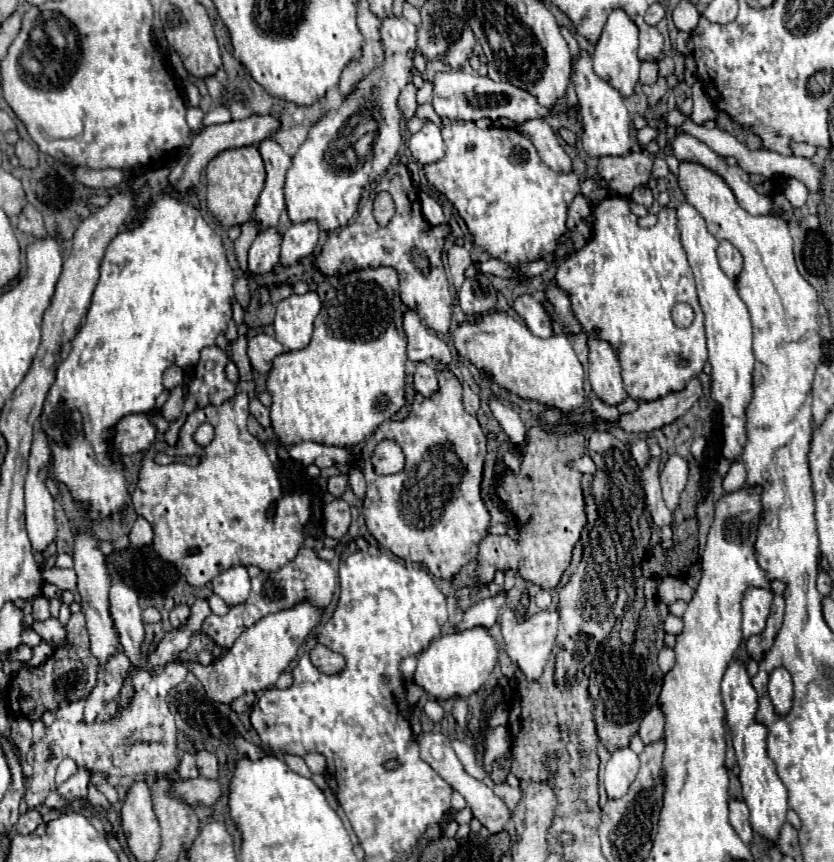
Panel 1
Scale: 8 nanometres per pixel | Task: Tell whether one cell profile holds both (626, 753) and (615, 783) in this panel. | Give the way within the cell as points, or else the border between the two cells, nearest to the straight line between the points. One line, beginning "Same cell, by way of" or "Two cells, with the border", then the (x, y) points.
Same cell, by way of (618, 768)

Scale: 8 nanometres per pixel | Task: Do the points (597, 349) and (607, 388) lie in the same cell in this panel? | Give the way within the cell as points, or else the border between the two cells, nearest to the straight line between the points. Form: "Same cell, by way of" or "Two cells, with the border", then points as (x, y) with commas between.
Same cell, by way of (601, 351), (607, 365), (606, 387)

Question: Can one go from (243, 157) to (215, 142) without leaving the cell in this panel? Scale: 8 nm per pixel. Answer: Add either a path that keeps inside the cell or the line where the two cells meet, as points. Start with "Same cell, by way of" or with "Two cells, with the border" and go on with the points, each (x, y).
Two cells, with the border (203, 180), (204, 171), (210, 160), (218, 156), (220, 152), (253, 145)

